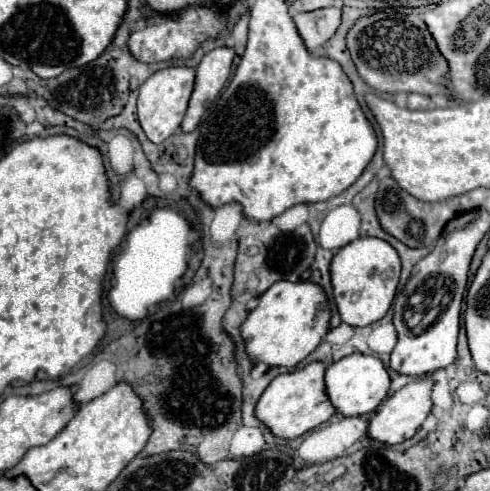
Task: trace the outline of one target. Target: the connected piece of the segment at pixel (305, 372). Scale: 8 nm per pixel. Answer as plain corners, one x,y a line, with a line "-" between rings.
311,362
309,366
299,368
295,372
279,374
275,380
271,380
271,384
261,394
255,406
255,416
271,430
273,436
285,440
293,440
321,426
335,414
335,408
331,406
323,386
323,374
325,374
323,362

